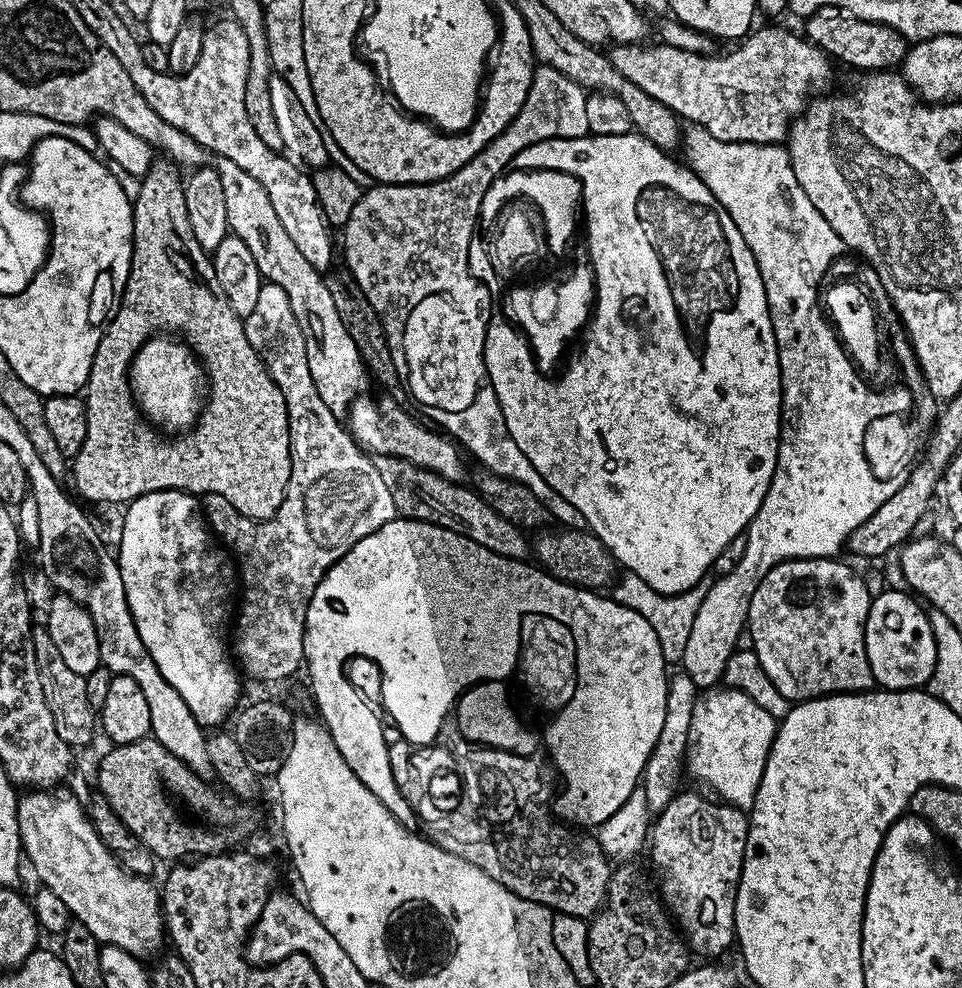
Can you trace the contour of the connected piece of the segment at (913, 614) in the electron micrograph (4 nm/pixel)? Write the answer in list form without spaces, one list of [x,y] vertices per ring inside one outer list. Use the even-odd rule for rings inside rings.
[[[888,591],[892,592],[871,597],[864,623],[864,645],[870,670],[881,689],[894,692],[923,689],[931,681],[936,665],[936,643],[929,613],[924,613],[920,609],[921,601],[907,591]]]

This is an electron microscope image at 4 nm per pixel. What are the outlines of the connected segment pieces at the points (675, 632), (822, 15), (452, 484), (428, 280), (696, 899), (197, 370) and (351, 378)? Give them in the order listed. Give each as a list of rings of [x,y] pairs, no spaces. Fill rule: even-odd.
[[[625,571],[623,575],[621,580],[619,577],[611,585],[611,599],[642,614],[642,618],[646,618],[646,622],[650,622],[650,630],[654,630],[654,634],[658,634],[658,646],[662,646],[665,661],[669,665],[679,665],[686,654],[686,642],[690,638],[690,630],[694,627],[694,618],[698,615],[698,606],[702,606],[702,598],[706,598],[706,594],[710,594],[712,580],[702,579],[690,590],[667,596],[654,590],[654,586],[642,582],[642,578],[638,578],[638,574]]]
[[[819,8],[813,16],[807,17],[803,24],[803,35],[811,44],[817,44],[833,61],[841,60],[852,68],[861,68],[859,71],[864,74],[892,70],[903,65],[910,47],[909,41],[890,26],[860,20],[839,8]]]
[[[376,456],[374,463],[378,474],[382,474],[382,482],[386,482],[386,490],[390,490],[390,498],[394,498],[394,506],[401,517],[424,520],[446,530],[461,531],[474,542],[486,546],[486,550],[494,550],[494,554],[502,554],[511,560],[529,559],[530,540],[524,537],[527,535],[517,525],[502,518],[502,514],[494,511],[480,497],[479,491],[455,480],[442,478],[425,468],[417,468],[409,460],[402,458]]]
[[[540,64],[532,73],[530,90],[526,94],[526,102],[522,102],[522,110],[518,110],[506,130],[502,130],[502,134],[491,140],[477,156],[470,158],[462,170],[429,184],[377,183],[372,186],[376,188],[369,192],[367,189],[361,195],[348,223],[342,228],[344,260],[348,263],[345,264],[346,271],[356,279],[358,286],[362,286],[362,294],[366,294],[370,306],[374,306],[394,362],[402,366],[409,397],[424,407],[425,414],[433,420],[431,423],[437,429],[443,430],[465,449],[468,447],[487,471],[526,485],[548,507],[549,513],[564,523],[561,525],[572,530],[584,524],[582,514],[578,514],[578,510],[574,510],[574,506],[570,506],[570,502],[566,502],[566,498],[562,498],[562,494],[558,494],[558,490],[554,490],[554,486],[538,474],[534,462],[530,462],[524,451],[516,452],[518,444],[508,444],[508,436],[504,436],[506,418],[496,420],[496,412],[492,412],[488,404],[480,404],[480,364],[476,364],[476,328],[472,328],[472,315],[477,309],[472,304],[473,281],[464,273],[464,252],[472,252],[474,248],[477,228],[472,224],[472,212],[482,212],[484,195],[503,174],[504,167],[507,169],[511,165],[518,150],[526,150],[526,146],[534,146],[534,142],[546,142],[559,136],[569,140],[589,135],[586,102],[585,89],[579,84],[566,78],[566,74],[558,74],[558,70]]]
[[[677,791],[675,798],[658,813],[650,828],[650,852],[652,848],[652,864],[656,867],[657,876],[655,879],[669,913],[686,937],[689,949],[695,955],[697,952],[700,956],[720,956],[728,947],[733,947],[736,938],[734,906],[740,871],[744,865],[748,816],[727,802],[707,800],[696,792],[684,791]]]
[[[152,337],[138,349],[129,368],[129,384],[141,415],[157,429],[178,434],[187,431],[199,416],[204,405],[206,373],[189,349],[161,345],[159,340]]]
[[[220,158],[215,161],[215,170],[222,180],[223,197],[226,198],[226,218],[231,235],[242,238],[258,262],[261,277],[274,286],[286,290],[286,299],[290,301],[290,310],[298,318],[298,330],[302,330],[302,342],[306,342],[306,362],[310,378],[318,390],[318,398],[337,418],[344,418],[357,396],[367,393],[370,385],[370,373],[364,367],[364,360],[358,354],[358,346],[350,339],[338,310],[334,307],[334,298],[330,295],[328,281],[306,258],[302,258],[298,246],[286,235],[278,214],[274,214],[274,205],[258,178],[250,178],[242,166]]]

